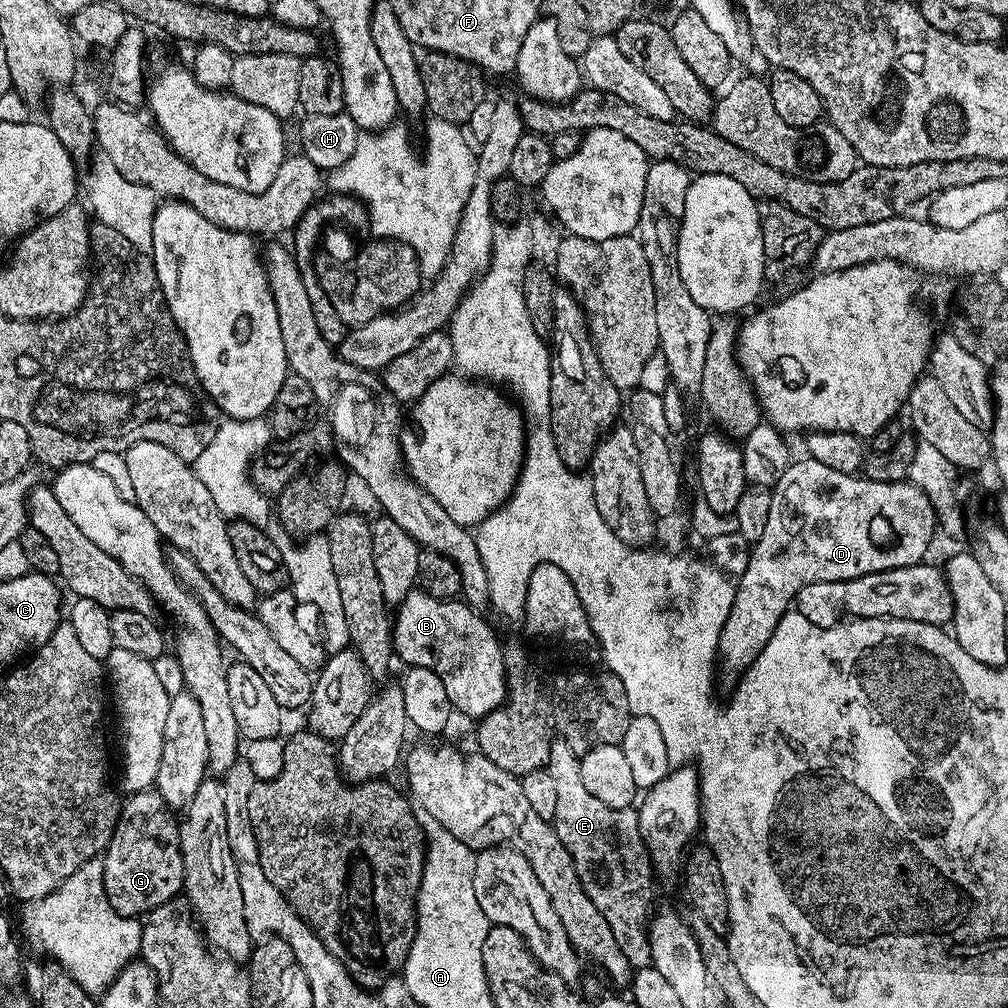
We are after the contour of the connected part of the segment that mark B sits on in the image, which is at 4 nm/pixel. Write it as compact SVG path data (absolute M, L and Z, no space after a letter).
M413 590L407 592L400 601L391 621L392 646L397 657L405 660L405 665L414 668L432 668L442 678L446 695L450 697L453 709L464 716L479 718L493 712L504 703L508 695L508 679L504 673L504 649L501 641L496 641L496 632L480 617L481 613L463 599L439 600L430 594Z

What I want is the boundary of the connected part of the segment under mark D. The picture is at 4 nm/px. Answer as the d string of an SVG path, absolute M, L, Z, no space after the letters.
M811 458L793 459L787 470L771 489L770 518L762 538L752 544L750 562L738 577L734 602L726 622L720 630L718 656L721 661L747 666L756 659L774 634L784 613L793 607L796 594L802 586L814 582L853 580L866 574L885 572L891 568L905 568L921 563L932 544L932 535L938 532L936 512L930 498L911 482L874 482L856 474L842 474L822 466Z

